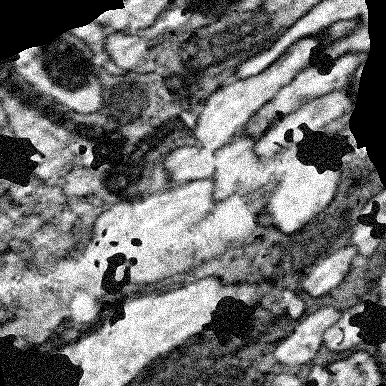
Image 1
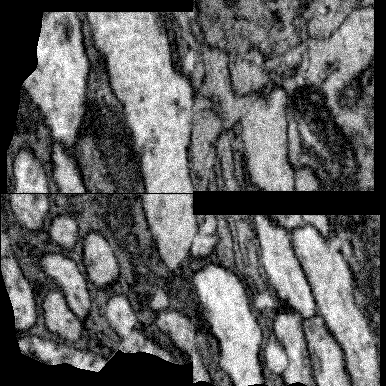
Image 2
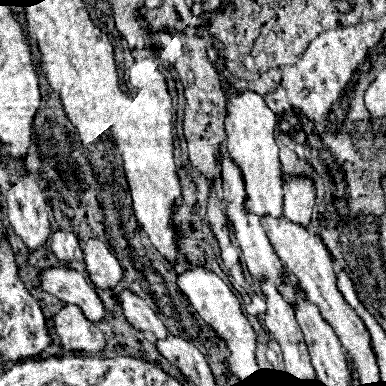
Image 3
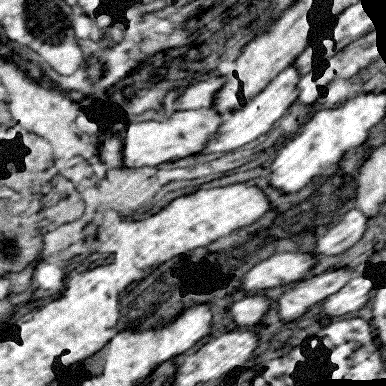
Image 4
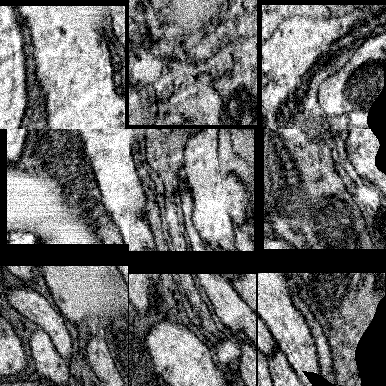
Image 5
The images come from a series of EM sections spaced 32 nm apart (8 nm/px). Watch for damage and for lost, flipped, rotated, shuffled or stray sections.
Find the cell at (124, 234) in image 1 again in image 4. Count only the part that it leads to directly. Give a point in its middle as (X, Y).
(149, 142)

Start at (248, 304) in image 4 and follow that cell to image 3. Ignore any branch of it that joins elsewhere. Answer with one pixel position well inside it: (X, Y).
(64, 245)

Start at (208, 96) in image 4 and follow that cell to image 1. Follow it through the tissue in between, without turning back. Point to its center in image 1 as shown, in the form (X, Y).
(186, 163)

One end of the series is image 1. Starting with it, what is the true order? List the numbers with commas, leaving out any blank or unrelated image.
1, 3, 5, 2, 4

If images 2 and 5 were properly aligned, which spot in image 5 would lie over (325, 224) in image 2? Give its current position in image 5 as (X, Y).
(242, 220)

